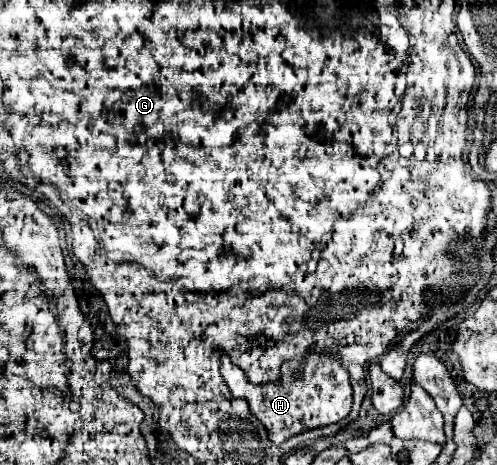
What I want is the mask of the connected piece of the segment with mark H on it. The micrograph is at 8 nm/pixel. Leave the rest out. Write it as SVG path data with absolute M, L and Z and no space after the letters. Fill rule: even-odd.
M312 352L298 362L286 362L282 366L280 384L250 384L244 372L234 366L226 354L222 354L222 372L226 374L226 384L230 386L232 396L242 396L248 400L252 414L266 426L274 444L282 444L286 438L310 428L336 424L346 418L352 408L352 386L348 372L340 364L340 356L334 354Z

